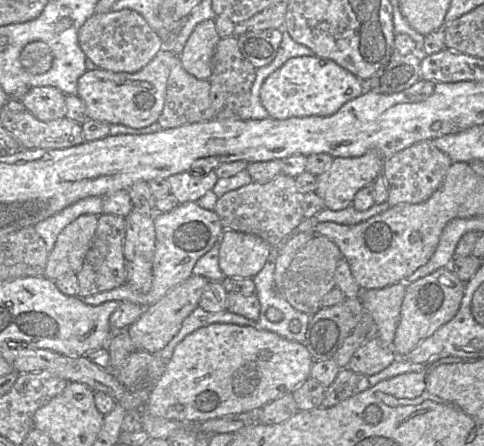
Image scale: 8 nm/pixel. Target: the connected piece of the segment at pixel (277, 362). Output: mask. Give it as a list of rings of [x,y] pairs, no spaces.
[[[214,323],[193,331],[176,345],[142,410],[155,417],[193,422],[257,412],[271,401],[292,395],[310,377],[312,364],[310,353],[303,343],[255,326]]]

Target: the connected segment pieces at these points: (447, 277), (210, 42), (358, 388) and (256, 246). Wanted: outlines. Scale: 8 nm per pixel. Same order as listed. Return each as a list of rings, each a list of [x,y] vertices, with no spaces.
[[[443,267],[407,286],[401,305],[400,320],[391,345],[398,357],[405,357],[456,315],[464,295],[465,285],[466,283],[452,271]]]
[[[214,20],[199,23],[179,55],[184,70],[199,80],[208,80],[212,73],[212,57],[220,37]]]
[[[348,368],[340,369],[338,375],[325,389],[321,407],[329,408],[370,387],[368,377]]]
[[[226,230],[219,244],[219,267],[225,278],[253,279],[264,267],[271,245],[259,236]]]

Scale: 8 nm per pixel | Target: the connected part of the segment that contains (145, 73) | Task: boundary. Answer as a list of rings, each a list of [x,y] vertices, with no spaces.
[[[164,46],[157,55],[141,70],[135,73],[110,72],[103,69],[86,71],[77,83],[76,95],[84,102],[87,119],[105,122],[109,125],[120,124],[134,129],[141,129],[157,122],[165,102],[167,80],[177,55],[169,46]]]

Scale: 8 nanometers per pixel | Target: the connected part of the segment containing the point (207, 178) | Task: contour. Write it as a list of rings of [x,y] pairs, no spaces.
[[[215,171],[206,175],[182,172],[170,176],[167,180],[170,195],[172,195],[179,204],[184,204],[196,202],[208,191],[211,191],[217,183],[218,177]]]

